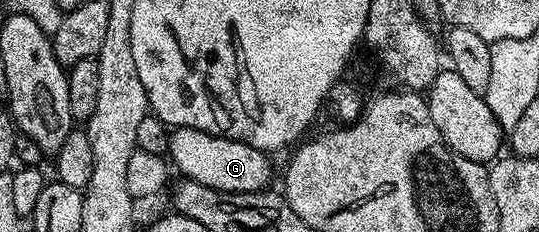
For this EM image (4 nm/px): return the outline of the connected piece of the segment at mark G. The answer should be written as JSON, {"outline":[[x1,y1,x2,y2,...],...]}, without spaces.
{"outline":[[180,126,170,131,171,148,170,161,180,170,184,179,205,184,205,188,220,190,226,194,257,194,268,189,271,182,271,162,264,151,253,148,244,142,234,142,232,138,221,138,217,134,201,132,197,128,185,128]]}

